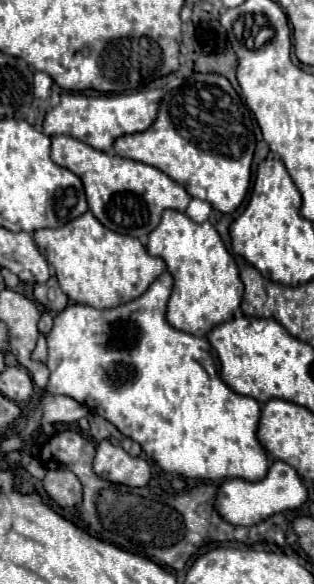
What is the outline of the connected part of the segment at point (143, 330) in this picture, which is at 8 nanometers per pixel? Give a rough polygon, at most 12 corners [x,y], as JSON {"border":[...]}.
{"border":[[173,277],[47,335],[47,391],[167,473],[259,481],[259,403],[167,323]]}

